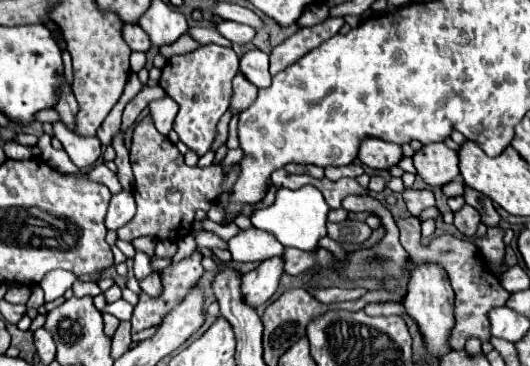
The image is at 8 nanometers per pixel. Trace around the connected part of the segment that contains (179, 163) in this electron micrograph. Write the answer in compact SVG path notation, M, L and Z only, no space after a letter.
M144 117L136 129L134 139L130 147L130 163L134 171L134 199L136 199L136 215L132 217L132 223L126 223L120 227L118 237L124 241L134 241L140 235L152 235L158 239L166 237L186 237L192 231L192 221L196 211L207 212L214 205L218 195L224 191L228 193L232 189L232 183L236 181L238 167L234 165L228 175L222 175L220 165L210 167L188 167L184 163L184 157L178 153L176 145L160 135L152 123L152 117Z

